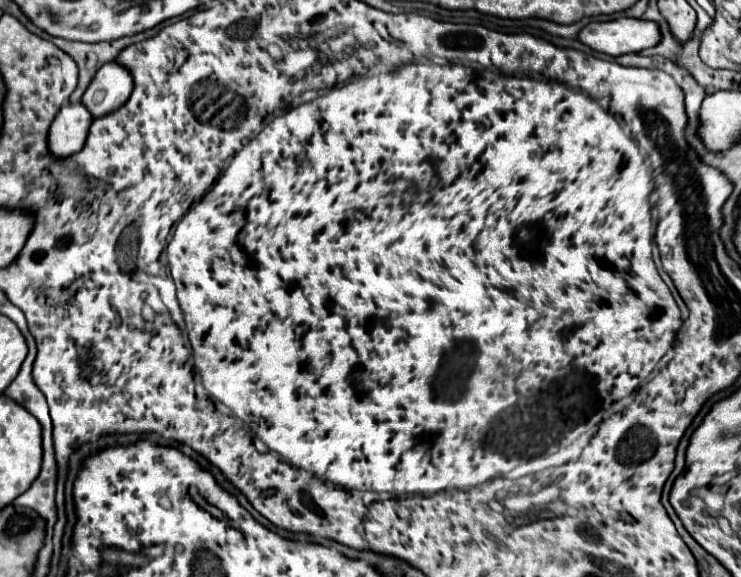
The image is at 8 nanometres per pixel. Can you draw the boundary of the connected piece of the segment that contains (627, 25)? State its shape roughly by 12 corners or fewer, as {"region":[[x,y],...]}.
{"region":[[652,20],[590,22],[578,38],[622,56],[656,46]]}

